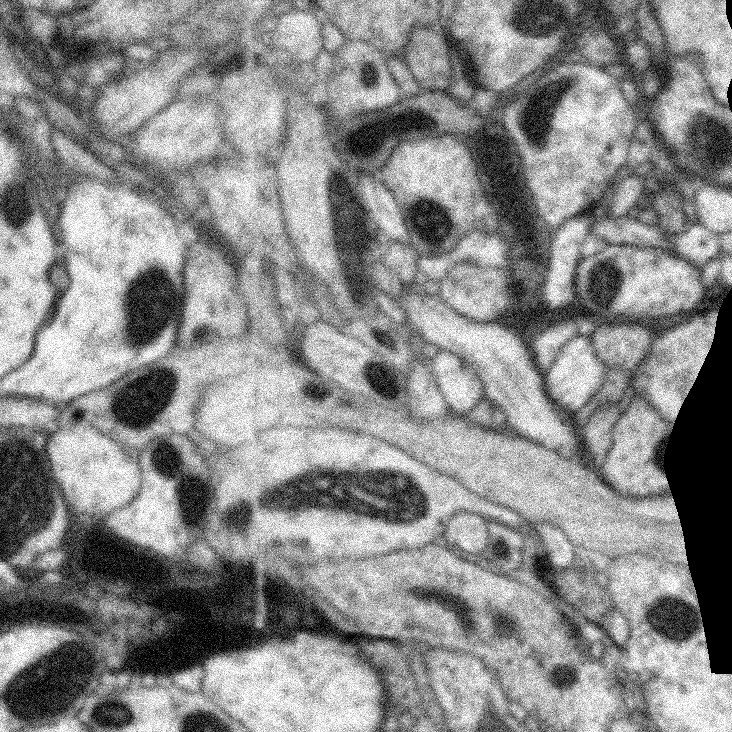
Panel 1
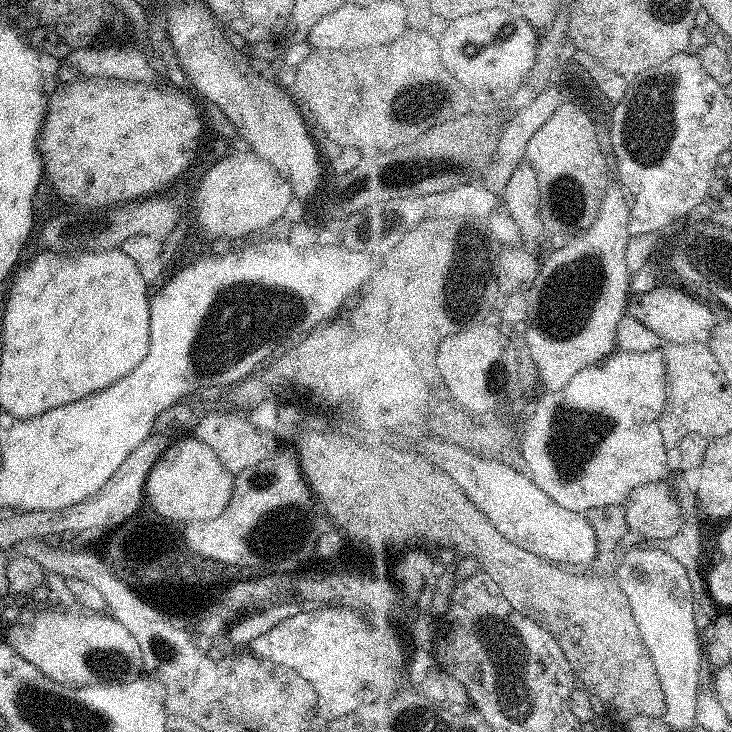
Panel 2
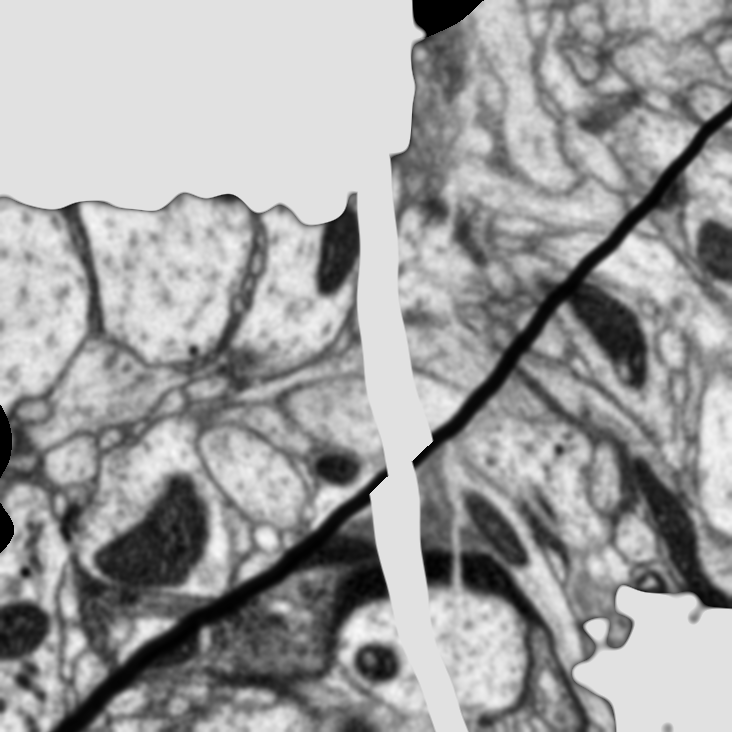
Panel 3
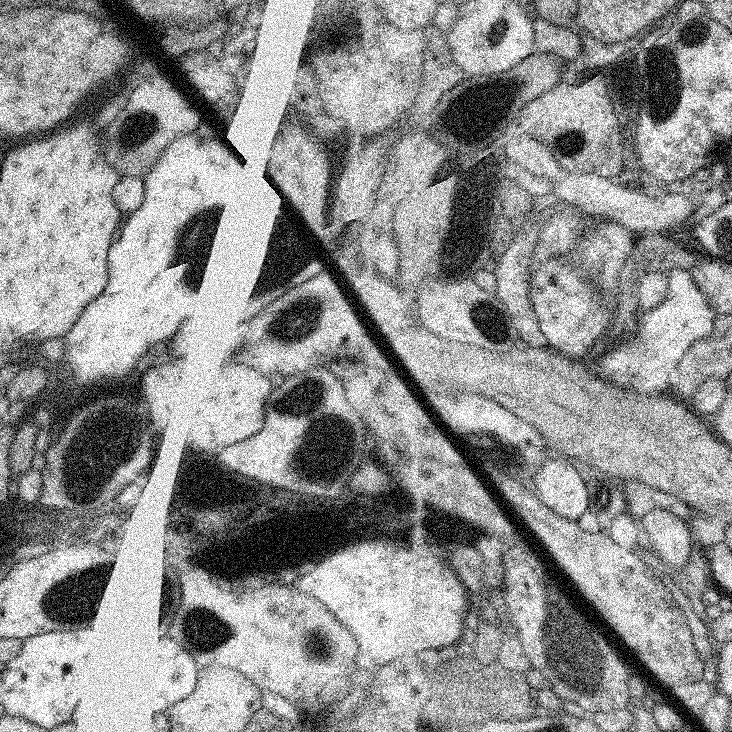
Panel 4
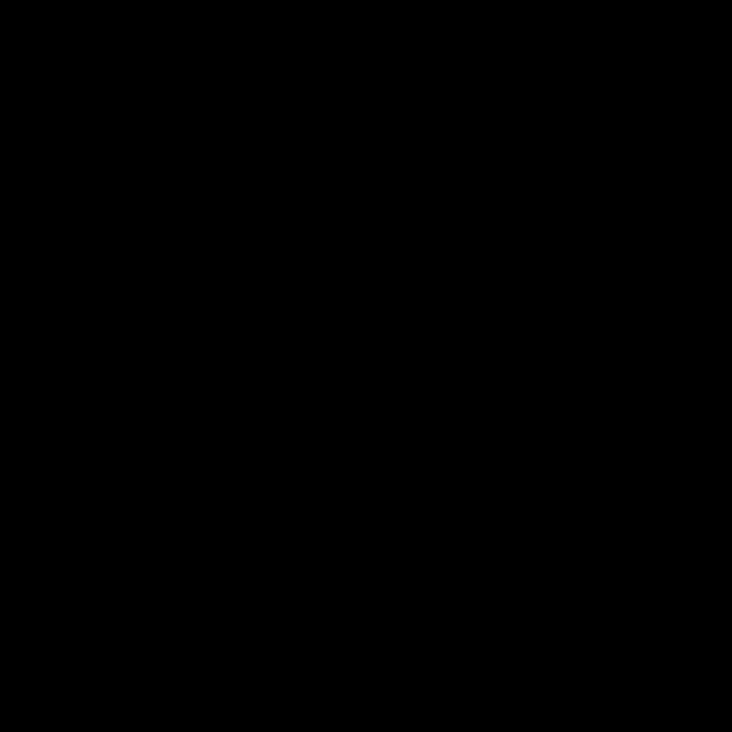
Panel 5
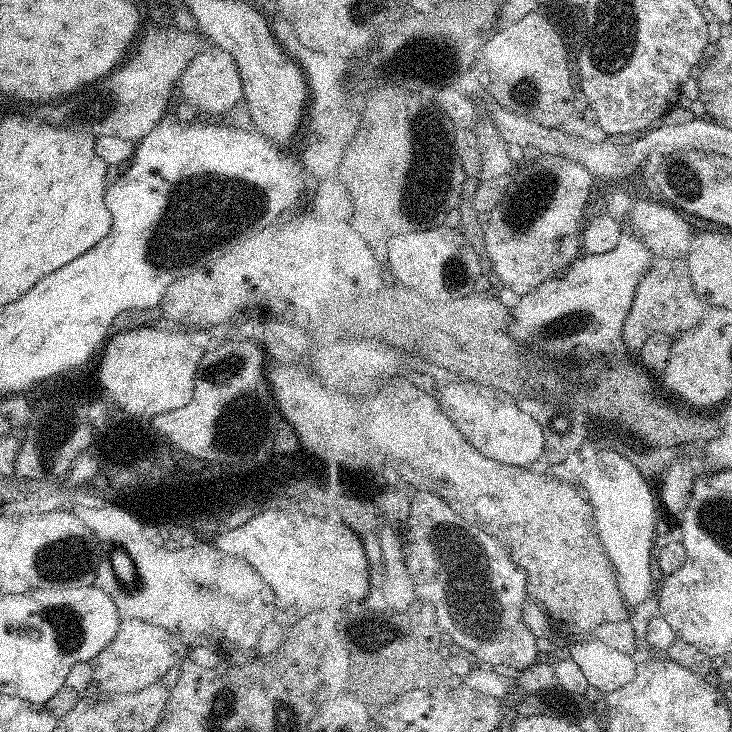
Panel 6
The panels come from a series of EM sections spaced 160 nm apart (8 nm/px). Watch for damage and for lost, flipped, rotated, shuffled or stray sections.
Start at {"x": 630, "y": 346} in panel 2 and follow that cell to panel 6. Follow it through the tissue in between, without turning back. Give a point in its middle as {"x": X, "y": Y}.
{"x": 604, "y": 235}

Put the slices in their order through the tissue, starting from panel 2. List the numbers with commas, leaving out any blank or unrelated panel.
2, 6, 4, 1, 3

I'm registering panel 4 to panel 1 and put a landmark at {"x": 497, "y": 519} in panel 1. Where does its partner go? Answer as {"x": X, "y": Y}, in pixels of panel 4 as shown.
{"x": 601, "y": 470}

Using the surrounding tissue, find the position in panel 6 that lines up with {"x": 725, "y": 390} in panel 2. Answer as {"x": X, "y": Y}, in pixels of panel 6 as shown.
{"x": 680, "y": 297}

